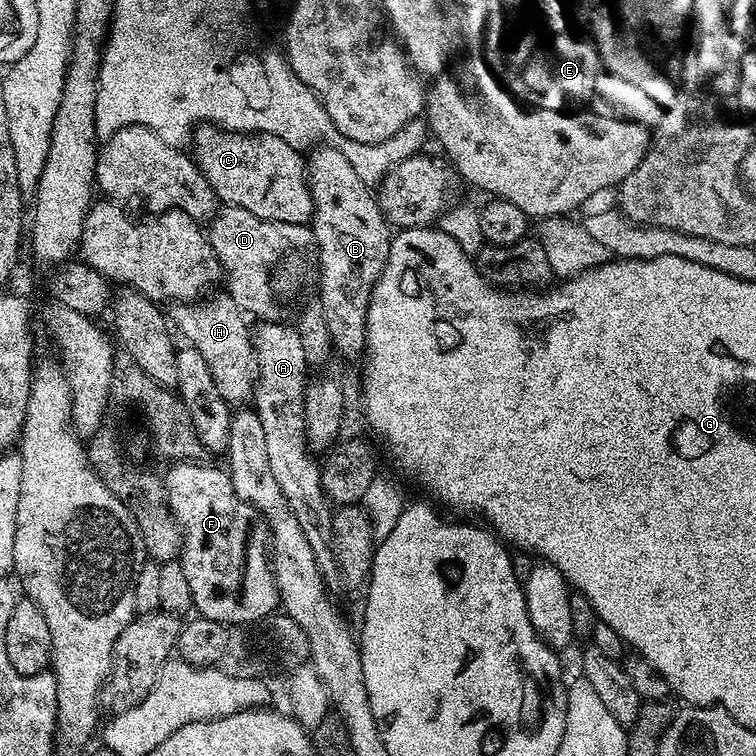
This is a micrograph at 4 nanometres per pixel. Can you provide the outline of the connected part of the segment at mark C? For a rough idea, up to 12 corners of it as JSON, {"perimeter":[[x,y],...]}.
{"perimeter":[[201,124],[217,201],[308,224],[306,160],[282,138]]}

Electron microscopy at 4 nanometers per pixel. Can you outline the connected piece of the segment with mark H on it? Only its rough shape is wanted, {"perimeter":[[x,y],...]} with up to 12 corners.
{"perimeter":[[232,296],[177,303],[175,331],[229,405],[253,399],[250,324]]}

